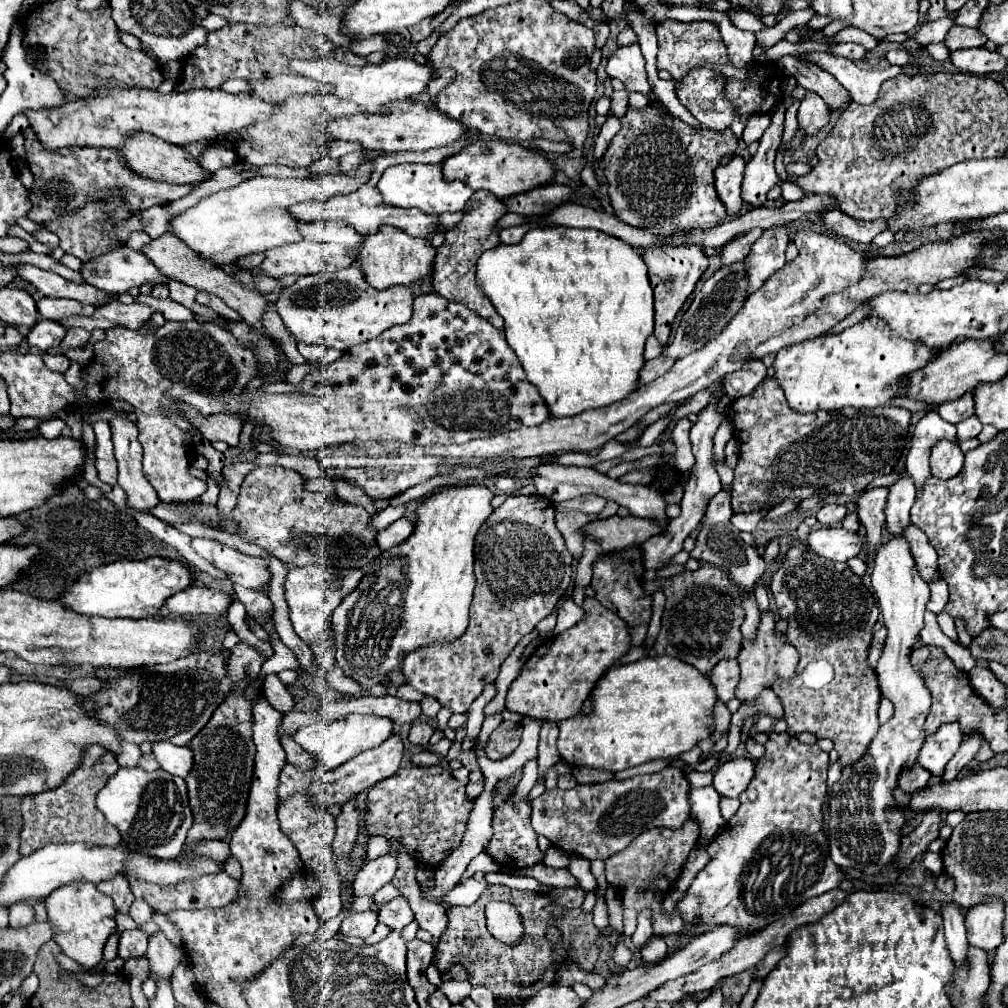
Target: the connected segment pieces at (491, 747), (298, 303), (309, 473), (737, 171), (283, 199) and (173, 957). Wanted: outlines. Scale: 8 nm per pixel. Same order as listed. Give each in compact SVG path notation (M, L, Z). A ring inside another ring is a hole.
M502 720L502 724L490 734L488 744L486 744L486 756L492 760L502 760L506 756L510 756L518 744L520 744L520 734L522 734L522 726Z
M348 266L336 272L300 276L294 286L282 290L276 308L296 342L322 344L344 352L360 342L380 336L396 324L408 322L414 298L416 296L408 286L376 290L364 282L364 272L360 268Z
M258 454L258 458L254 460L258 466L279 465L287 469L298 472L303 478L318 478L324 475L315 458L302 456L291 456L286 454Z
M734 156L730 164L718 166L714 172L714 186L716 192L720 194L720 202L724 202L724 208L728 210L730 216L738 216L742 208L742 198L740 198L740 186L742 186L742 176L744 176L744 158Z
M364 162L350 172L332 172L304 180L256 176L234 188L220 190L200 200L190 210L178 214L170 222L170 232L180 240L184 240L188 248L192 248L204 260L214 262L216 266L232 264L236 262L236 258L296 242L298 238L302 238L302 234L298 232L300 220L290 214L290 208L294 204L308 200L326 202L336 194L350 194L362 184L366 184L370 180L370 174L372 174L372 164Z
M162 932L150 936L146 958L150 960L150 976L154 980L158 978L170 980L172 970L182 962L182 956L184 956L182 948L170 944Z

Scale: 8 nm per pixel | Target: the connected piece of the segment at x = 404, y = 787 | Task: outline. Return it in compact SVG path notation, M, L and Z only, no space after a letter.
M442 766L402 768L392 778L370 788L366 796L364 832L368 836L404 838L404 848L418 866L434 870L460 846L472 804L474 798L466 794L466 786Z

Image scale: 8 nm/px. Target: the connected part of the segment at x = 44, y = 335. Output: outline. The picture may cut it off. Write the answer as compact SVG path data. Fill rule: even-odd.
M40 318L40 322L36 322L36 326L32 326L32 330L28 332L26 340L28 340L28 346L38 346L42 352L46 352L48 348L56 348L62 342L64 334L66 334L66 328L62 324Z

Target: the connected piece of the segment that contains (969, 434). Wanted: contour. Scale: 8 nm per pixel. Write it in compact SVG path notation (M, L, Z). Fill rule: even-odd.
M970 416L970 418L962 420L956 428L958 428L958 440L970 440L970 438L976 438L980 434L982 424L980 424L978 418Z

